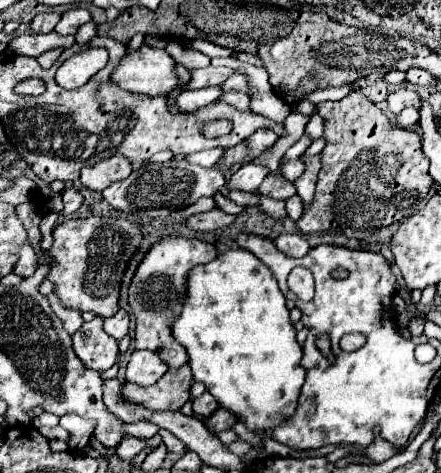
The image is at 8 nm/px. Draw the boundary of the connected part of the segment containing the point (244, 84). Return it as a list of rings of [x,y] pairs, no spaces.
[[[235,73],[229,77],[223,84],[223,94],[230,91],[241,91],[251,98],[254,93],[249,89],[247,77],[242,74]]]

